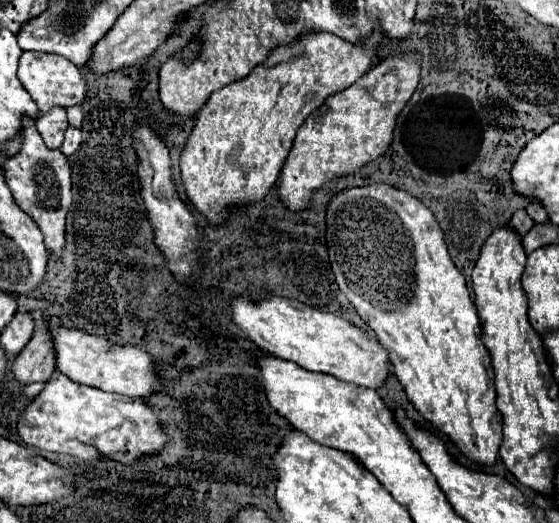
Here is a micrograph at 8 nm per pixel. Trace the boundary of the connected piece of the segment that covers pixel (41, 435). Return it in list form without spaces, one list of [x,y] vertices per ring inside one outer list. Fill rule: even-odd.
[[[54,374],[44,390],[22,410],[18,434],[28,446],[38,450],[72,454],[82,460],[108,456],[124,464],[134,462],[138,456],[156,454],[166,442],[164,430],[142,398],[88,388],[64,374]]]

